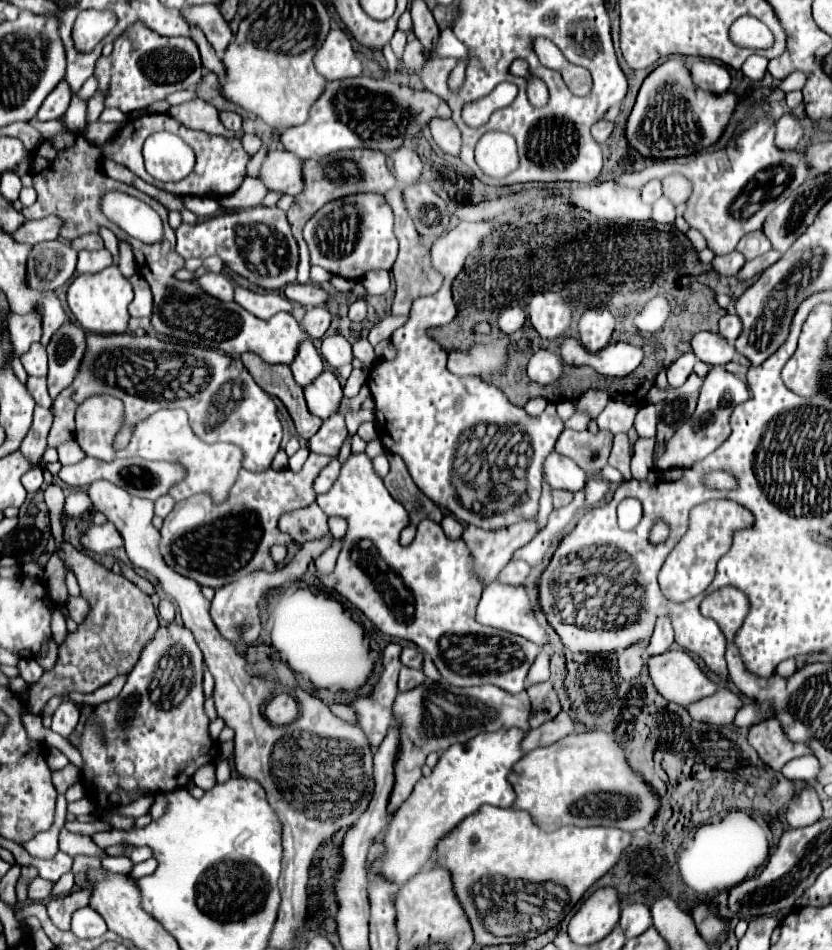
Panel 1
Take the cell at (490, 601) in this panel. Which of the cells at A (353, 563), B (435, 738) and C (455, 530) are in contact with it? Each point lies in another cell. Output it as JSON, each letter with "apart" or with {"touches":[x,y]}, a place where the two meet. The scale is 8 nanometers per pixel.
{"A":{"touches":[501,629]},"B":"apart","C":"apart"}

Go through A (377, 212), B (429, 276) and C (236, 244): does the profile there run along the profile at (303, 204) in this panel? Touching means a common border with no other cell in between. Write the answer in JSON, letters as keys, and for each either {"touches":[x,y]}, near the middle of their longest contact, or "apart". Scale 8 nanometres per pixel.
{"A":{"touches":[323,206]},"B":{"touches":[390,188]},"C":{"touches":[297,244]}}

